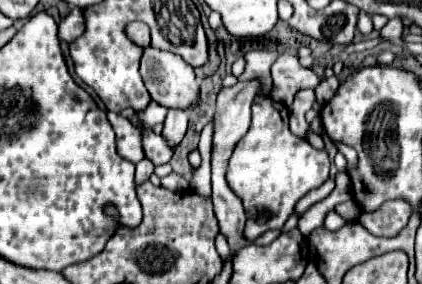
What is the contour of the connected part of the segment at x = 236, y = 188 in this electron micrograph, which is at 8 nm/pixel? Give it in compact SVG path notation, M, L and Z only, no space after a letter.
M256 96L252 104L252 119L246 136L236 144L236 150L232 152L232 160L228 160L228 186L236 196L242 200L246 210L246 228L244 236L246 240L256 240L260 234L264 234L270 228L282 228L284 222L292 216L294 204L310 190L322 186L328 180L330 160L326 150L316 150L306 140L298 138L288 128L288 108L280 102L274 102L268 96Z

